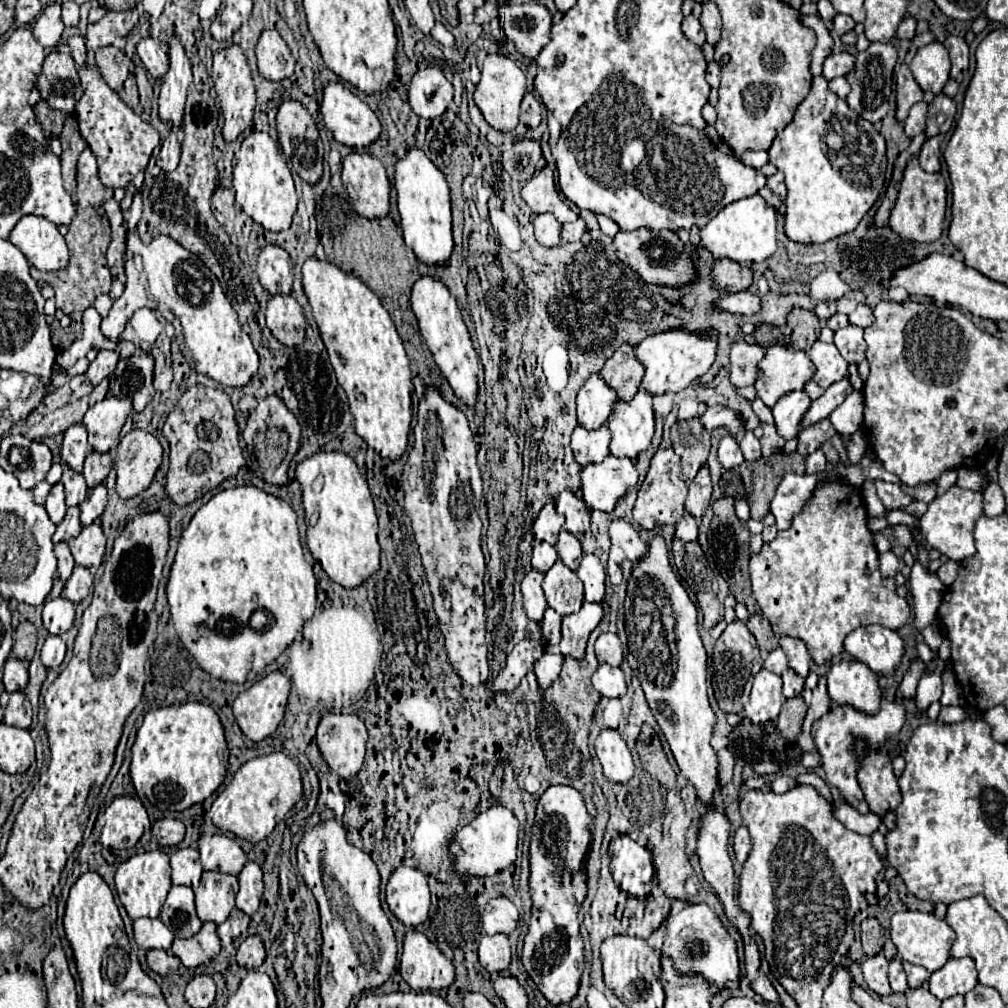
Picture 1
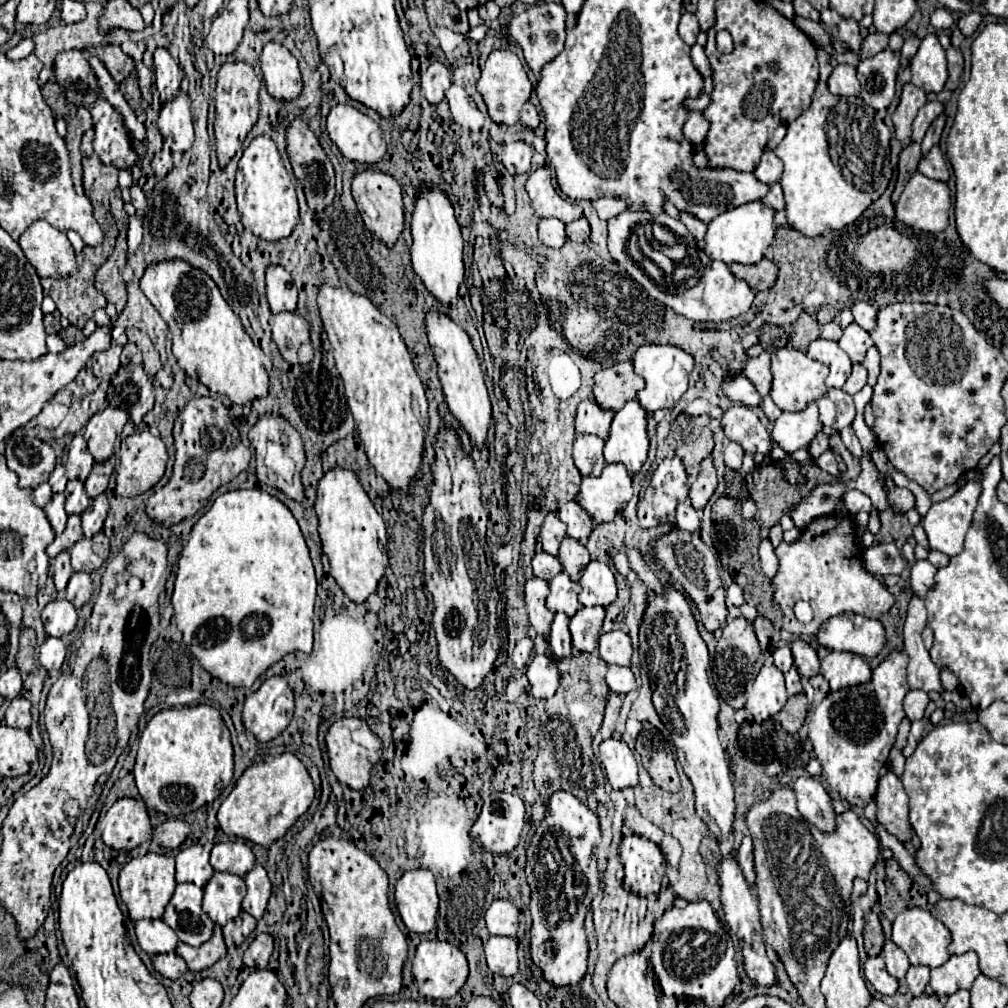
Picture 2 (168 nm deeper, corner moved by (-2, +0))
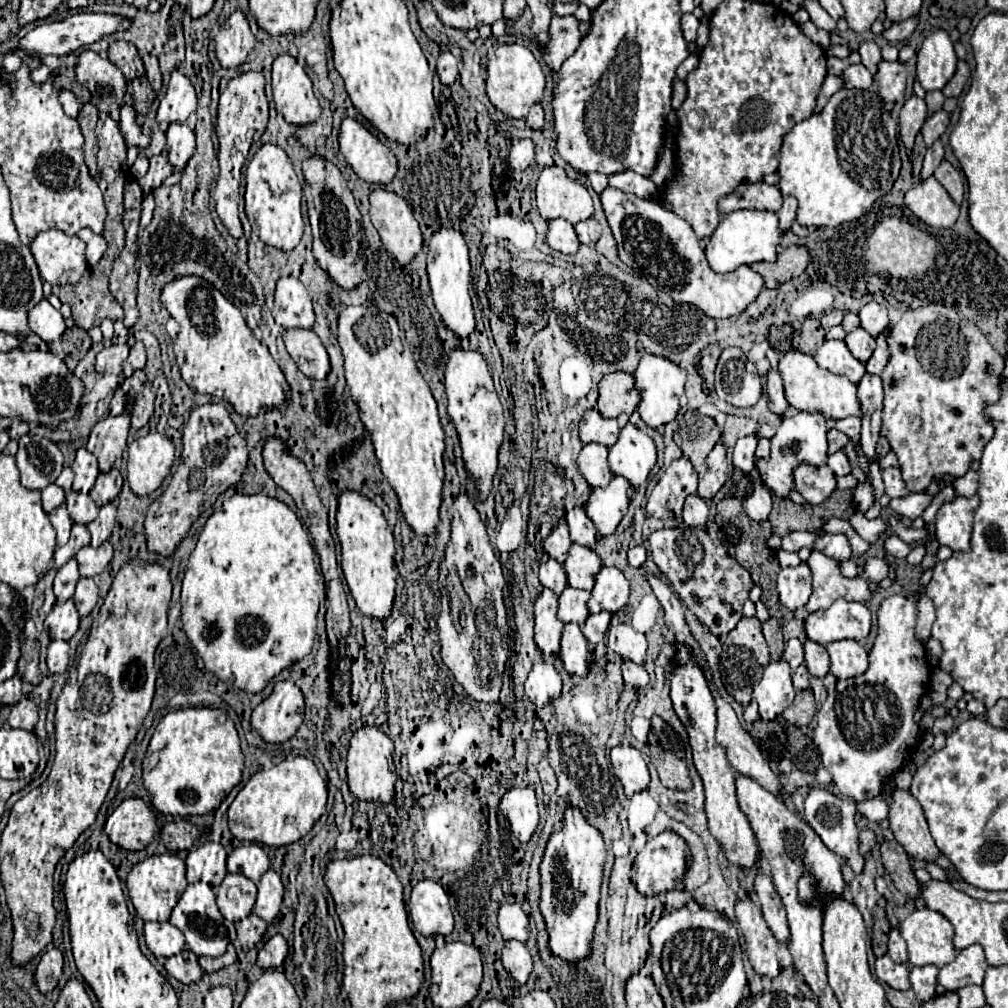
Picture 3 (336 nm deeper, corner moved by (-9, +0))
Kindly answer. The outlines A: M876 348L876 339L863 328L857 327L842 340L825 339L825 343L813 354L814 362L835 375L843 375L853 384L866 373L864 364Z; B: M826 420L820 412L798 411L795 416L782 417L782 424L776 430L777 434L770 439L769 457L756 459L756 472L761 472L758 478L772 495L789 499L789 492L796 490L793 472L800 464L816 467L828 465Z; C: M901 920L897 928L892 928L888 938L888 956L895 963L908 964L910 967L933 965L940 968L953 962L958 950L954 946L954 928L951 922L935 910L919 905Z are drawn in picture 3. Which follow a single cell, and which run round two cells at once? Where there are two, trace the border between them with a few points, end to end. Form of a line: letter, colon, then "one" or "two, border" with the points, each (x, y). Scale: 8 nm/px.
A: two, border (844, 341), (850, 353), (863, 365)
B: one
C: two, border (898, 927), (900, 935), (906, 944), (908, 963)

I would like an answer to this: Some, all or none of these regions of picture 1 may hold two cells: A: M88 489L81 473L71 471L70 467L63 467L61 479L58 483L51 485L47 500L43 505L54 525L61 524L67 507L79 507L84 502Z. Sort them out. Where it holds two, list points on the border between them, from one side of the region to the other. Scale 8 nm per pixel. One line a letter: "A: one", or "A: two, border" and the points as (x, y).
A: two, border (59, 480), (63, 485), (66, 507)

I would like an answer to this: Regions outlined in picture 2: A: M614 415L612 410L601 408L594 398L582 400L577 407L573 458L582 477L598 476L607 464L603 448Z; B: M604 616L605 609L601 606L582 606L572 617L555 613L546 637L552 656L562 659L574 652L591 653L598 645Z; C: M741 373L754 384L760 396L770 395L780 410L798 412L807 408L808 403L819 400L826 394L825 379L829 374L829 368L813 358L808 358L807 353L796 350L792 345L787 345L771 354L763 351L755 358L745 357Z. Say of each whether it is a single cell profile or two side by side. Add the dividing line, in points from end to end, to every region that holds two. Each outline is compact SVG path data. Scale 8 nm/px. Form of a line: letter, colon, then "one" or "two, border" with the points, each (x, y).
A: two, border (576, 434), (578, 432), (592, 433), (604, 439)
B: two, border (570, 617), (568, 631), (574, 651)
C: two, border (770, 354), (770, 373), (772, 378), (769, 394)

